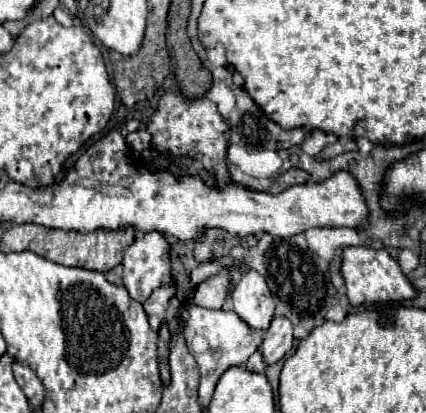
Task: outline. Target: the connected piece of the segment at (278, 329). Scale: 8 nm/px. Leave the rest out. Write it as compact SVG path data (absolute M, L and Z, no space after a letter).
M276 316L270 328L264 332L264 342L260 346L260 352L264 354L266 364L274 364L286 356L292 344L294 344L294 338L292 338L290 320L284 316Z

